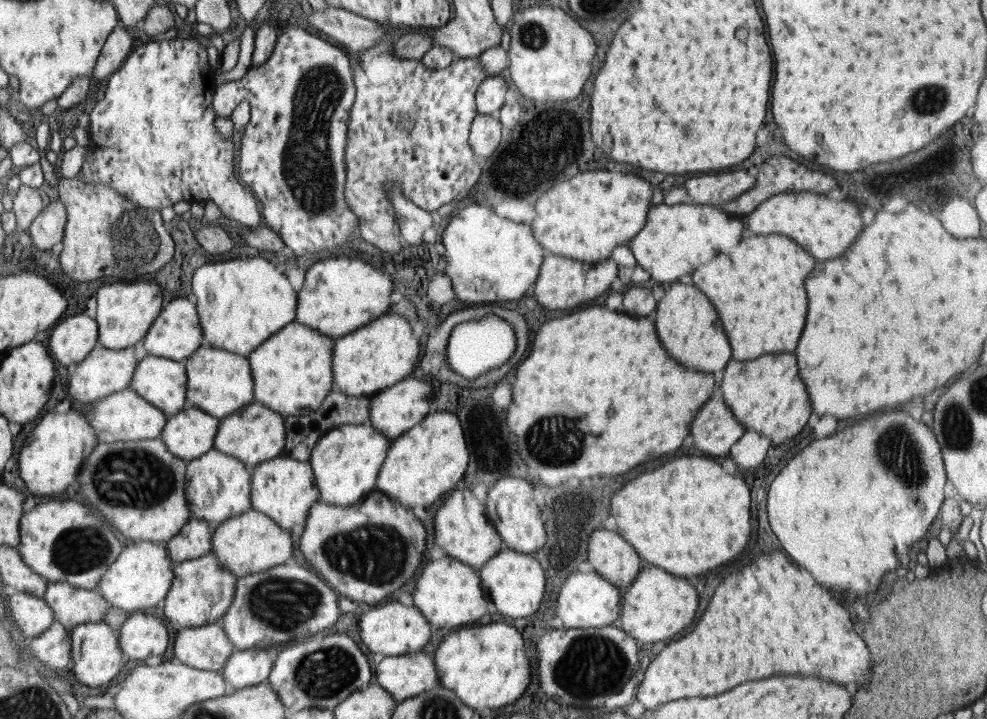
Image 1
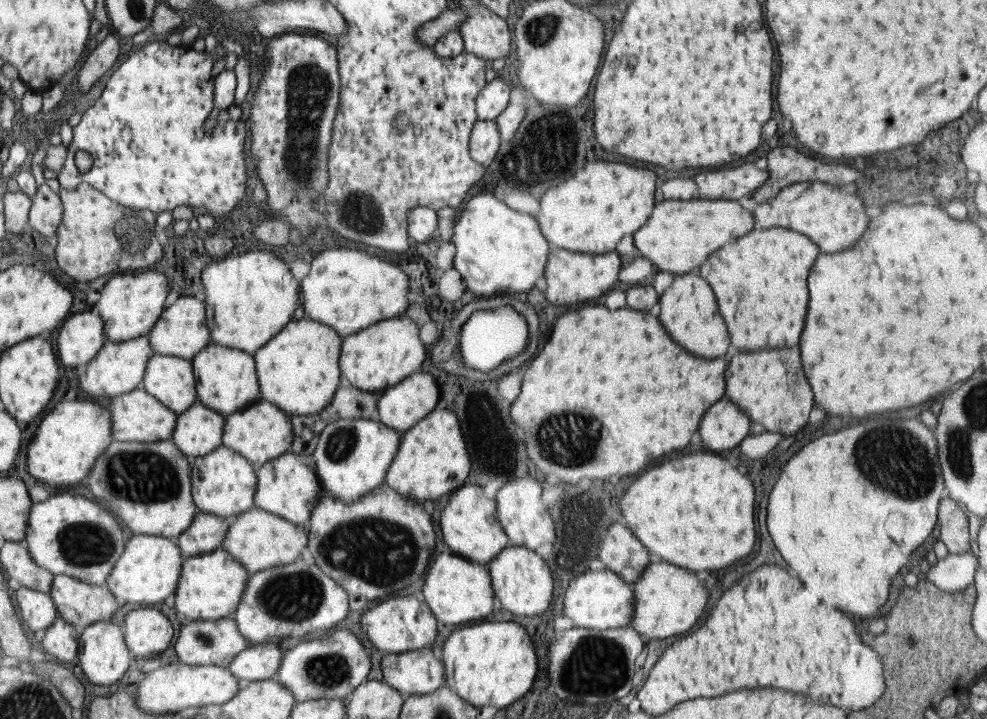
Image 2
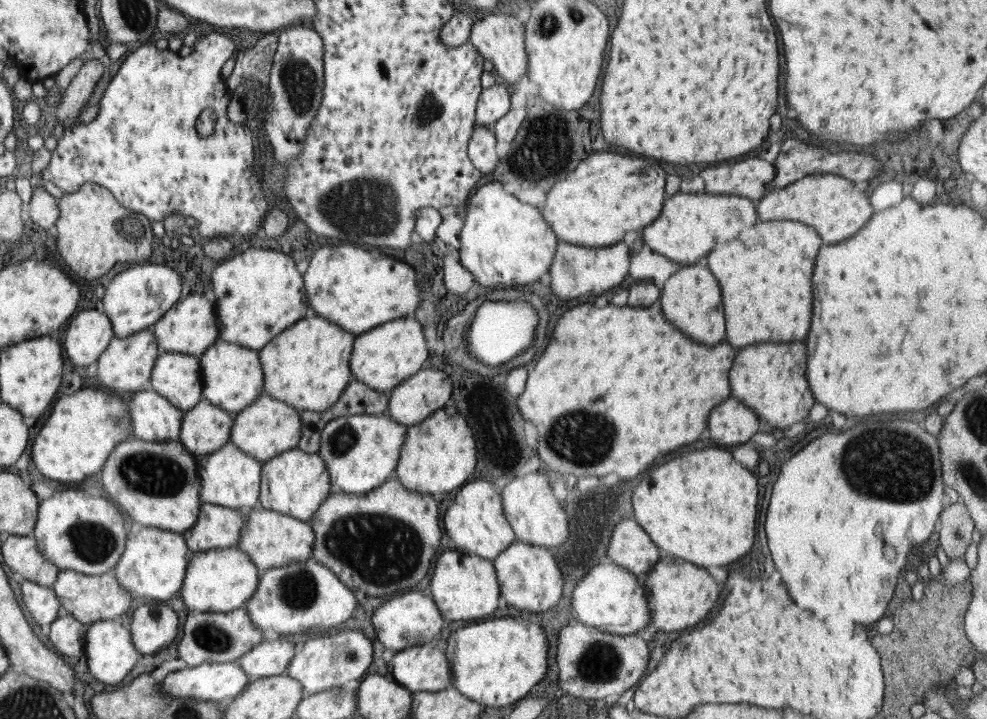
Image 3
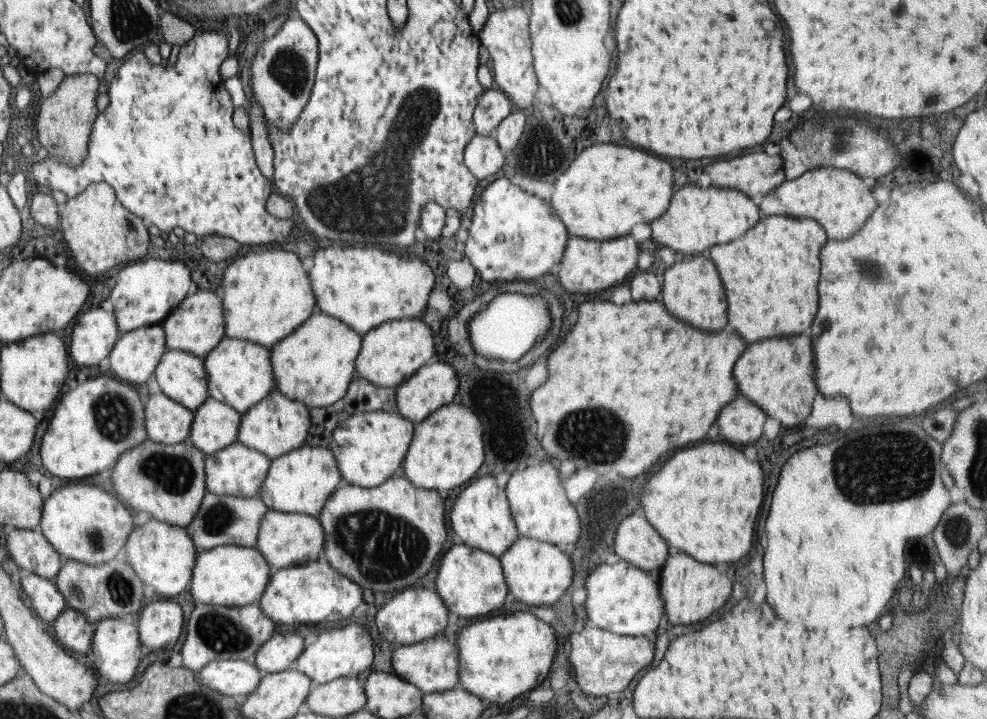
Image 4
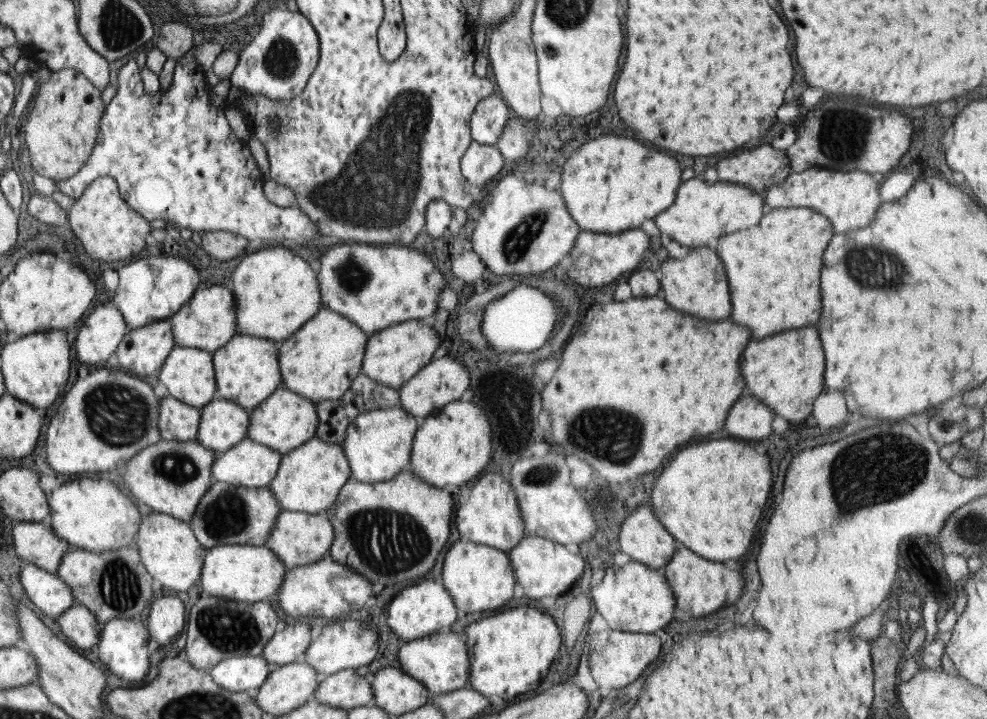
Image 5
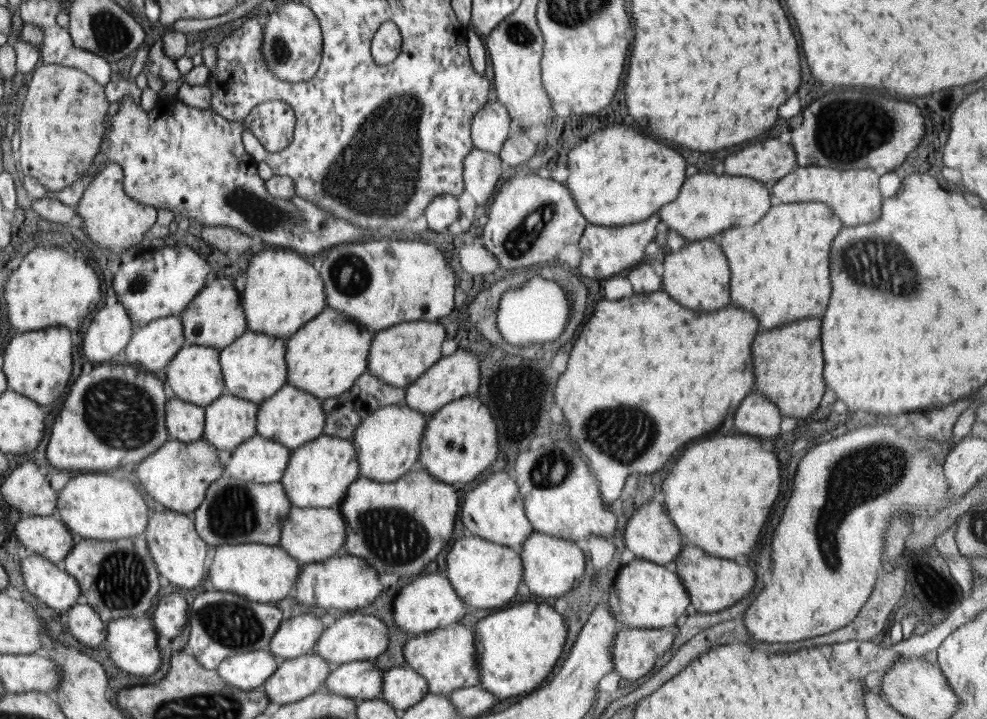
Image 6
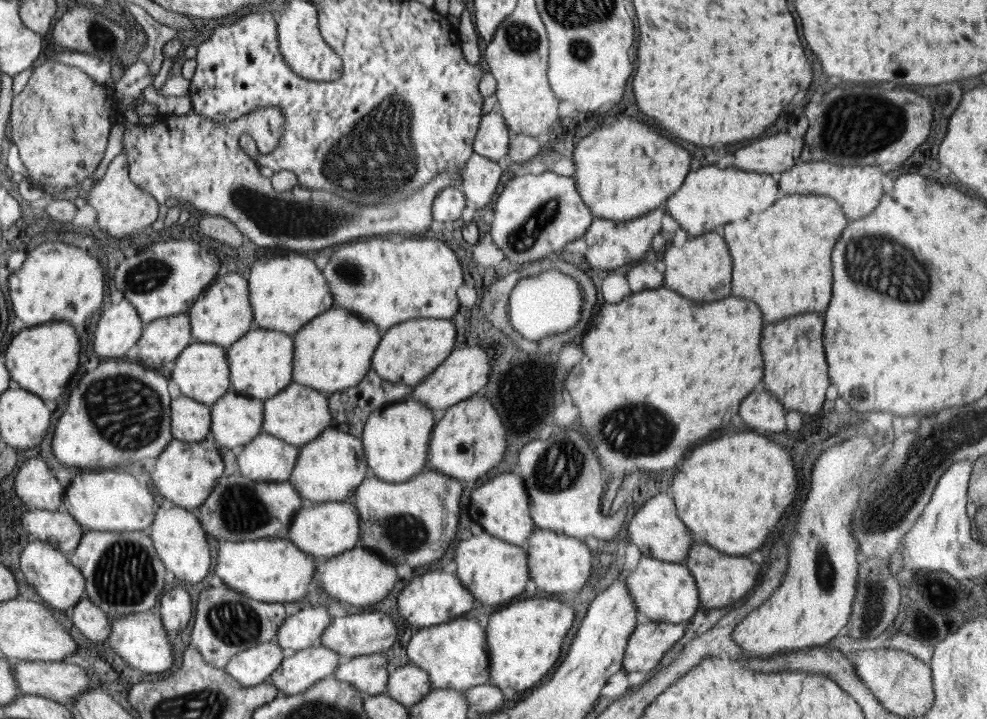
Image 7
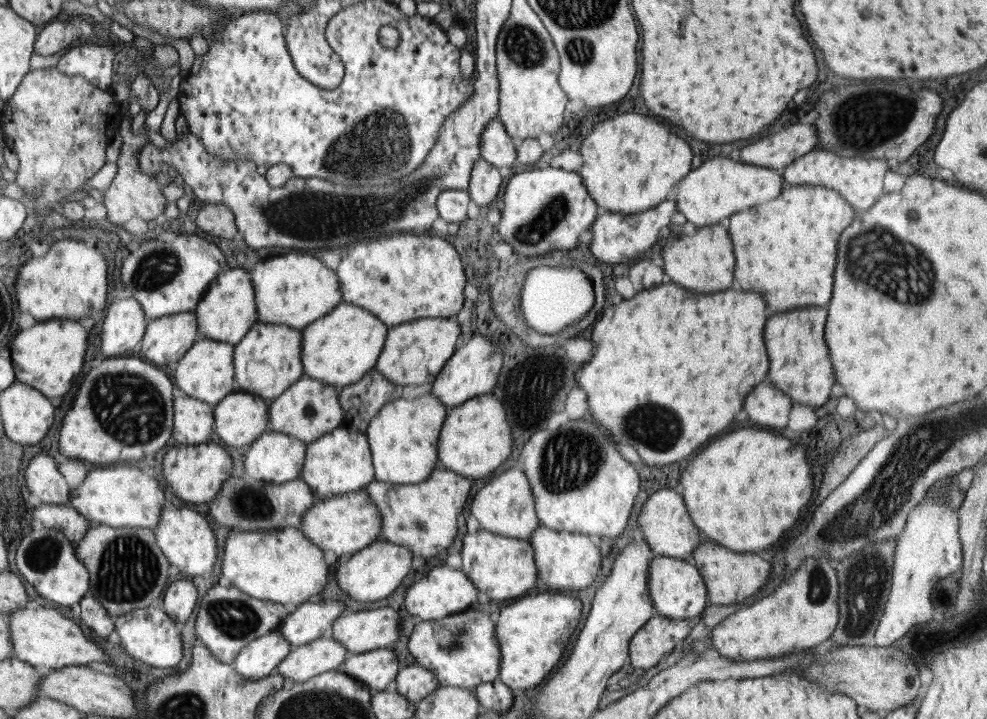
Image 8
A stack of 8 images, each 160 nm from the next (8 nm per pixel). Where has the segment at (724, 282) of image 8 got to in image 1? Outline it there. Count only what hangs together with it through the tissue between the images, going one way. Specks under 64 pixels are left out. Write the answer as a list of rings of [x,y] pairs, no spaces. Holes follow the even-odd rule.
[[[679,281],[671,283],[670,290],[657,303],[656,332],[670,358],[678,360],[690,370],[720,372],[732,358],[728,338],[722,330],[722,322],[714,306],[696,285],[686,285]]]

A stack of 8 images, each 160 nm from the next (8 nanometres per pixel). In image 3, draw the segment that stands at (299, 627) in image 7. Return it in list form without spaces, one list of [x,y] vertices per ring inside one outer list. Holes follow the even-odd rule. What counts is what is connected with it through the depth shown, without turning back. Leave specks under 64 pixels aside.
[[[281,636],[273,642],[264,641],[238,659],[239,664],[252,675],[252,682],[264,676],[285,674],[294,654],[294,644]]]

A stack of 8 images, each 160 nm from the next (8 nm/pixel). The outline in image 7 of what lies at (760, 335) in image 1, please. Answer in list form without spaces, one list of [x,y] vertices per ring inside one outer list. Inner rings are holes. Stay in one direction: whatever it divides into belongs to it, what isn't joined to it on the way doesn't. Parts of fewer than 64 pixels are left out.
[[[792,194],[780,197],[766,212],[724,225],[724,240],[733,260],[732,294],[758,302],[766,322],[778,322],[802,313],[825,313],[832,296],[830,256],[848,220],[842,207],[829,196]]]

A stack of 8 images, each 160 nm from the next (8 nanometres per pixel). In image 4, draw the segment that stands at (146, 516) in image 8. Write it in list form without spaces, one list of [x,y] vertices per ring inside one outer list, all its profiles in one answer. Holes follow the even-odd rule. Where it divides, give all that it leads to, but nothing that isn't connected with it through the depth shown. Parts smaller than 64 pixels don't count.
[[[72,484],[54,490],[44,506],[40,530],[60,552],[65,561],[75,560],[96,566],[114,559],[129,540],[134,526],[130,510],[112,494],[104,492],[104,486],[82,486]]]

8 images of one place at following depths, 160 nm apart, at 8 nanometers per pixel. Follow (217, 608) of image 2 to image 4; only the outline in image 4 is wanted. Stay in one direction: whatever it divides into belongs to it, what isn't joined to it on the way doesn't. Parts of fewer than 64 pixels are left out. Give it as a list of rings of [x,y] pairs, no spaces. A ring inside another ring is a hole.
[[[218,546],[201,552],[189,592],[192,598],[198,598],[201,604],[226,607],[251,605],[258,603],[266,592],[273,571],[263,552],[254,547]]]

